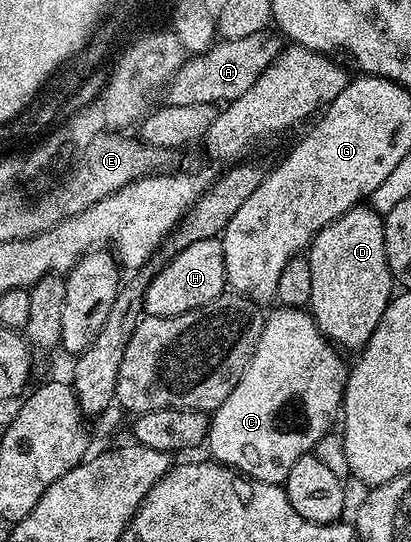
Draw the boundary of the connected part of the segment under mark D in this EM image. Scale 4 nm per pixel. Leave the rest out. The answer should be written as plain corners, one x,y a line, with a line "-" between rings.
356,206
339,219
329,222
311,239
305,252
309,262
309,274
313,278
313,294
309,311
315,317
315,325
324,336
340,349
362,349
373,330
383,321
387,305
393,299
393,277
385,258
385,230
383,216
369,206

